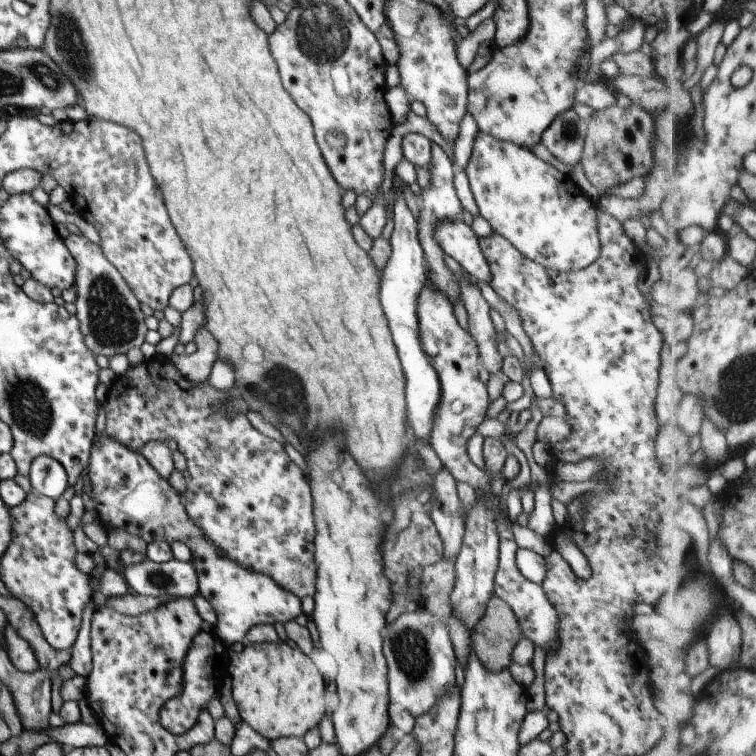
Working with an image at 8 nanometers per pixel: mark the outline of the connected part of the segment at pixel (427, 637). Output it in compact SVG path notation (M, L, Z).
M422 607L387 624L383 637L389 704L400 704L417 719L430 712L430 708L434 708L436 702L456 684L456 656L447 624Z

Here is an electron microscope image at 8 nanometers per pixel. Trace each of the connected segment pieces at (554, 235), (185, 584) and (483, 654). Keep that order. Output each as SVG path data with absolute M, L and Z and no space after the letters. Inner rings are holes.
M478 132L465 168L479 214L490 223L494 232L504 236L522 256L561 273L584 270L600 256L597 205L582 194L571 176L562 174L550 162L538 158L535 152L513 142L498 140L491 134Z
M150 559L124 568L132 592L144 596L193 598L199 592L198 577L191 561L169 560L158 564Z
M493 594L484 618L471 634L472 652L488 672L500 672L509 668L513 648L522 637L520 623L510 606Z

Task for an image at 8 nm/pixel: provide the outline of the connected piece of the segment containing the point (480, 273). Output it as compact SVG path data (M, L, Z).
M460 219L448 220L434 230L434 236L442 250L450 254L470 277L490 285L490 266L486 264L486 258L478 246L478 237L471 226Z

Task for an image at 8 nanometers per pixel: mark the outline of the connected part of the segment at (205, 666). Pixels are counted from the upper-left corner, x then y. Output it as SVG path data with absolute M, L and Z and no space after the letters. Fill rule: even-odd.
M202 630L196 634L184 659L182 694L168 699L158 712L158 722L164 731L171 732L174 736L182 736L196 724L202 708L207 708L208 702L218 696L223 679L228 673L228 655L228 647L218 636Z

